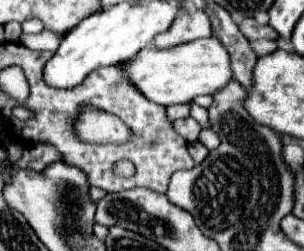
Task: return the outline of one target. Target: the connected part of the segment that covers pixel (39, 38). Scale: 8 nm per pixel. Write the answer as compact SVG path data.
M43 29L43 31L37 33L37 35L21 35L19 41L21 41L23 45L27 45L29 49L55 53L63 37L65 37L65 35L61 35L61 33L49 33L49 29Z

